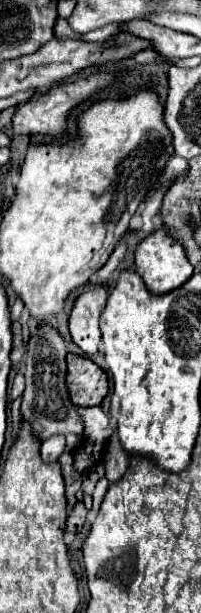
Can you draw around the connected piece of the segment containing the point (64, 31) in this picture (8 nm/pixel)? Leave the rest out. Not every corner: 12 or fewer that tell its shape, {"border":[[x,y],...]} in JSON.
{"border":[[65,19],[57,20],[54,34],[58,38],[80,40]]}

